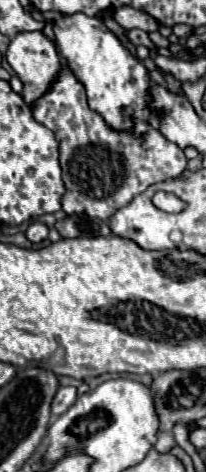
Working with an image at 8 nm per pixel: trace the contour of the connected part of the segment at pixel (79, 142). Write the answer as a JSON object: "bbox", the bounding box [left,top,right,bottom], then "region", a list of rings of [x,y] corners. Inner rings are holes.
{"bbox":[31,62,187,220],"region":[[[63,62],[49,92],[31,106],[33,118],[55,134],[59,144],[61,178],[65,184],[65,196],[61,196],[61,208],[67,214],[87,214],[93,218],[109,220],[119,208],[129,204],[151,184],[179,176],[187,168],[187,158],[177,144],[165,140],[157,128],[143,120],[133,120],[129,132],[117,132],[105,124],[105,120],[93,112],[87,104],[83,84],[69,72]]]}

